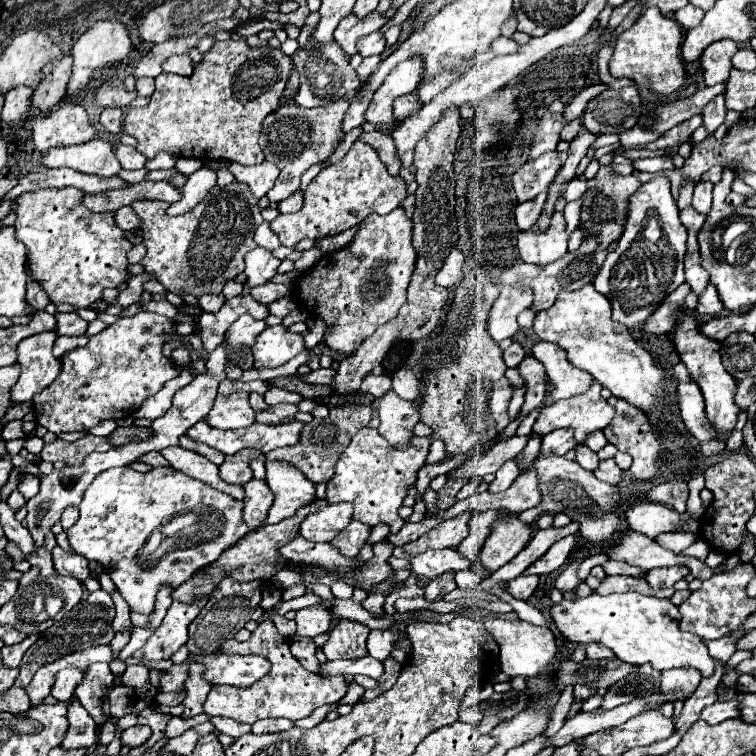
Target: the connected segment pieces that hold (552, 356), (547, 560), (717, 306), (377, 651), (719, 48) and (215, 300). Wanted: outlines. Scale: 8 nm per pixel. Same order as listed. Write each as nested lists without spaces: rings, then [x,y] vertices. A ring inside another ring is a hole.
[[[539,342],[533,348],[533,356],[547,368],[549,380],[553,380],[551,382],[553,390],[541,406],[545,406],[545,404],[549,406],[555,400],[563,400],[563,398],[571,398],[575,394],[583,394],[593,384],[593,376],[575,368],[573,364],[569,364],[565,358],[565,352],[557,344]]]
[[[567,536],[559,542],[555,542],[547,552],[545,556],[541,556],[539,560],[535,560],[535,564],[531,564],[531,568],[527,568],[527,572],[523,574],[549,574],[553,570],[557,570],[559,566],[565,564],[571,548],[575,546],[575,536]]]
[[[709,282],[705,292],[699,296],[697,300],[697,308],[695,308],[699,314],[709,314],[709,316],[719,316],[723,312],[723,304],[717,296],[717,288]]]
[[[371,630],[369,640],[367,640],[367,652],[369,652],[371,656],[375,656],[377,660],[383,662],[383,660],[395,650],[395,644],[397,644],[401,638],[407,638],[407,634],[405,634],[405,632]]]
[[[717,40],[707,46],[701,56],[701,66],[705,70],[705,84],[715,86],[719,82],[727,82],[731,70],[731,56],[737,52],[737,44],[733,40]]]
[[[215,294],[215,296],[199,296],[199,306],[207,312],[217,312],[221,308],[221,304],[225,302],[225,298],[221,294]]]

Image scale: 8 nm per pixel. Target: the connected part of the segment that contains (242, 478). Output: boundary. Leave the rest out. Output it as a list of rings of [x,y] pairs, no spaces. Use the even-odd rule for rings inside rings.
[[[247,450],[237,452],[235,456],[225,456],[225,462],[219,466],[219,476],[229,484],[245,484],[253,478],[253,472],[249,468],[249,460],[259,456],[261,452]]]

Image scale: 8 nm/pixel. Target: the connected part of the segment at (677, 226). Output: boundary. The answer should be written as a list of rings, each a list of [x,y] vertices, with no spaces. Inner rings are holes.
[[[655,176],[655,178],[647,180],[629,198],[629,216],[627,216],[625,232],[619,238],[619,246],[617,246],[617,250],[607,254],[607,260],[603,262],[597,278],[593,280],[595,288],[599,292],[603,290],[603,294],[611,300],[613,318],[617,322],[625,324],[627,328],[641,328],[641,324],[663,302],[663,298],[685,282],[685,272],[683,272],[683,256],[687,250],[685,244],[687,244],[687,230],[679,220],[679,208],[673,202],[669,178]]]

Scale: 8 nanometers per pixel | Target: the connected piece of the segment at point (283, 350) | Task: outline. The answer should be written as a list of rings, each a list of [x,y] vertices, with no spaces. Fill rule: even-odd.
[[[281,324],[265,328],[251,348],[255,368],[277,368],[305,350],[303,336],[287,332]]]

